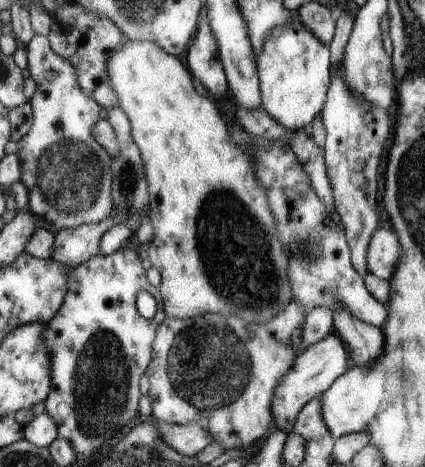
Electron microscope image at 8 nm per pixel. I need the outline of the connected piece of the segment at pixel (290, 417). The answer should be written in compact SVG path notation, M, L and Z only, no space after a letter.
M336 332L328 334L319 342L308 346L298 353L297 362L292 370L283 378L283 383L275 392L273 400L273 414L276 427L282 432L289 433L295 427L298 415L303 407L321 396L331 388L332 384L340 378L352 365L350 353L345 342Z

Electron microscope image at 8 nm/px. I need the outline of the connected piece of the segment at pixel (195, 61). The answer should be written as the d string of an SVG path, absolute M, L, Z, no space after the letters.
M204 6L200 15L200 28L196 32L196 38L192 42L192 48L188 48L186 64L191 69L192 76L200 80L200 83L214 98L223 98L226 91L230 90L227 82L226 70L219 58L219 46L212 34L211 22L206 16L208 8Z

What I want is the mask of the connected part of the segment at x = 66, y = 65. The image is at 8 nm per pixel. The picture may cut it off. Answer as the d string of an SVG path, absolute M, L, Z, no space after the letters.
M34 34L23 47L28 53L28 69L36 81L36 92L29 99L34 114L34 124L28 134L18 140L16 155L20 160L20 181L29 189L28 206L48 228L55 232L77 228L82 224L98 224L110 217L112 212L111 156L94 138L94 127L100 119L107 118L107 110L94 98L87 96L79 86L79 72L70 60L59 56L52 49L50 38Z

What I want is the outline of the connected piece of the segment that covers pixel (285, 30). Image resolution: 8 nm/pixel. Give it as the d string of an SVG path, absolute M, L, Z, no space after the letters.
M297 18L288 20L288 24L276 27L264 40L262 52L256 56L257 72L260 82L262 107L266 113L288 130L300 130L310 127L312 121L323 112L327 101L327 91L331 87L332 52L329 44L324 44L319 37L307 29Z

